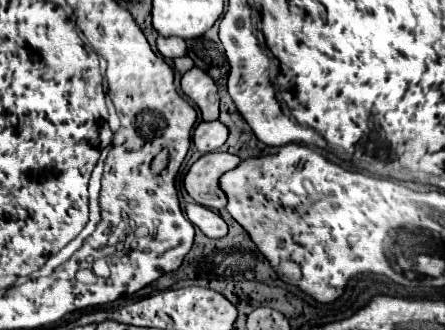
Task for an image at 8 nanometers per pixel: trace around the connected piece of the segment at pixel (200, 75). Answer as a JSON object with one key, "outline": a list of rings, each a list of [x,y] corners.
{"outline":[[[197,66],[187,70],[181,78],[181,90],[189,100],[193,100],[199,106],[203,120],[219,118],[217,84],[205,70],[201,70]]]}

